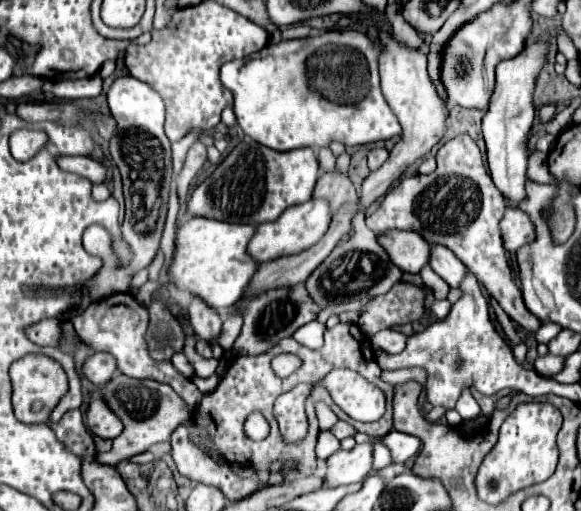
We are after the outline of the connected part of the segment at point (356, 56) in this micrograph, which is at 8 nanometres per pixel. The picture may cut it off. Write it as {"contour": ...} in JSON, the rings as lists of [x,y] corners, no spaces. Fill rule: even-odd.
{"contour":[[[328,31],[320,37],[270,43],[266,45],[266,49],[254,53],[254,57],[226,63],[220,71],[220,79],[234,93],[234,113],[240,129],[256,143],[274,151],[292,151],[298,147],[326,147],[332,141],[342,141],[348,147],[354,147],[400,137],[402,133],[398,117],[394,115],[380,91],[380,53],[380,43],[370,41],[358,31]],[[302,61],[306,61],[306,67],[314,67],[306,71],[310,89],[306,89],[306,81],[302,81]]]}

